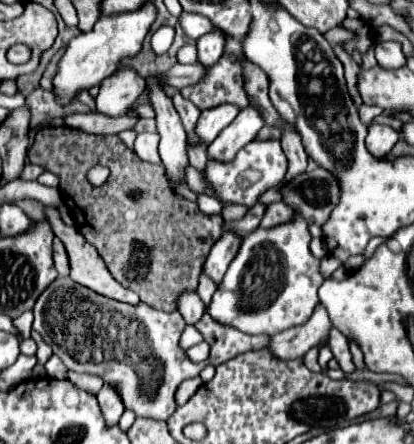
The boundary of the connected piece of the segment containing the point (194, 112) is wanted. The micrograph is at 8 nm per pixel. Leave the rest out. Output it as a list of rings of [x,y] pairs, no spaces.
[[[173,96],[171,100],[173,100],[173,106],[175,106],[175,110],[177,110],[177,114],[181,116],[181,122],[183,122],[183,126],[185,126],[187,144],[189,144],[189,146],[201,146],[203,142],[201,142],[201,140],[197,138],[197,134],[195,134],[195,124],[197,124],[197,118],[199,118],[201,110],[199,110],[191,100],[187,100],[187,98],[183,98],[183,96]]]

